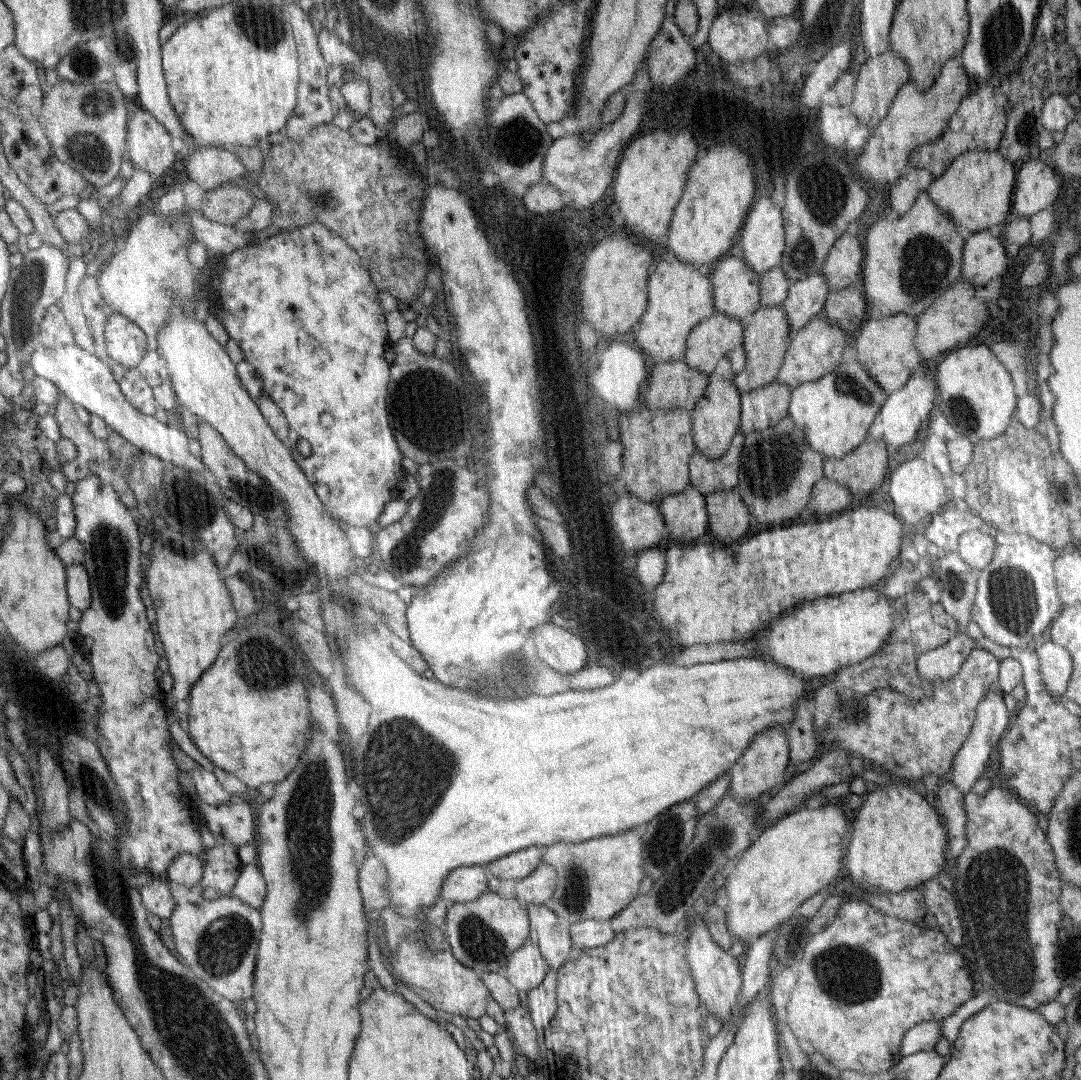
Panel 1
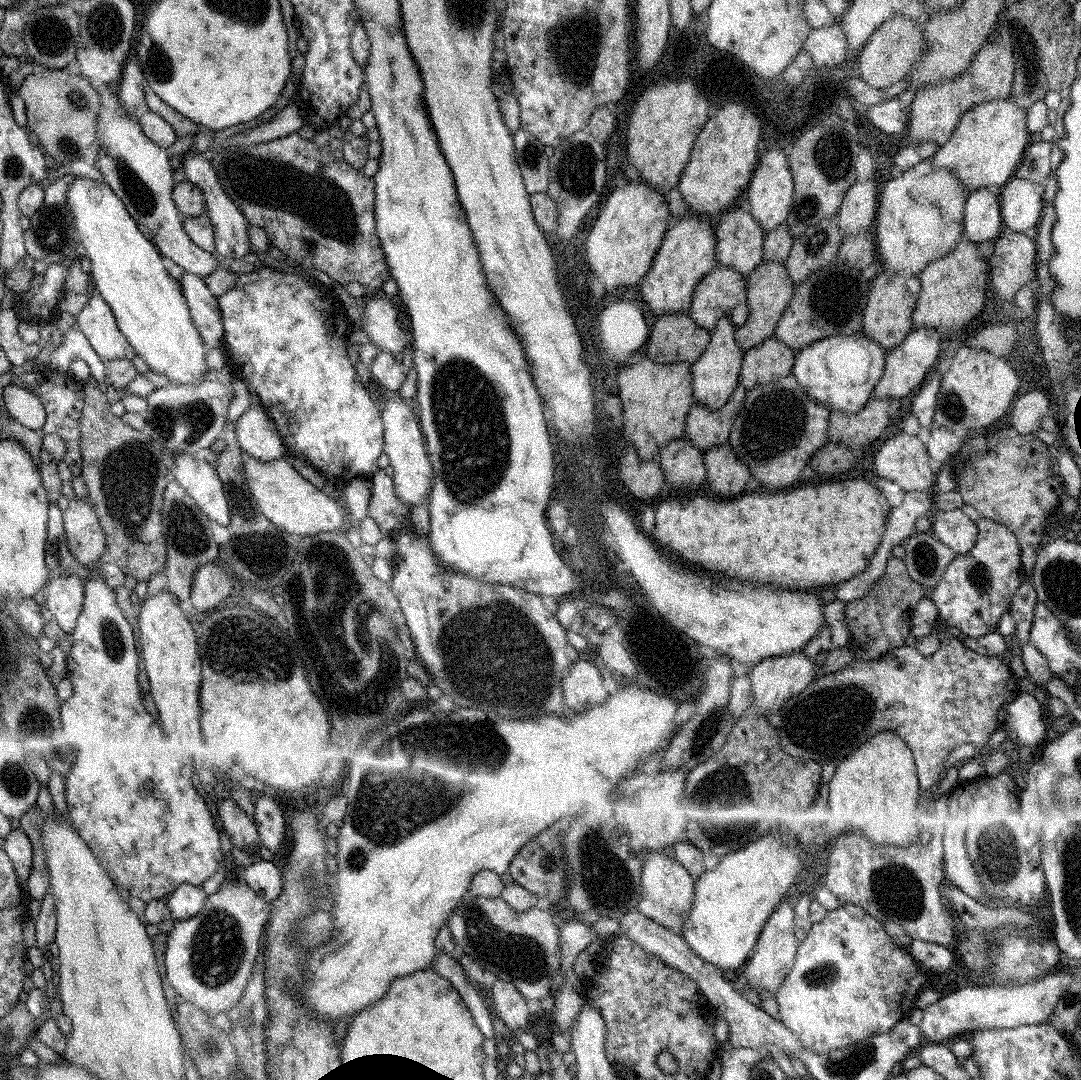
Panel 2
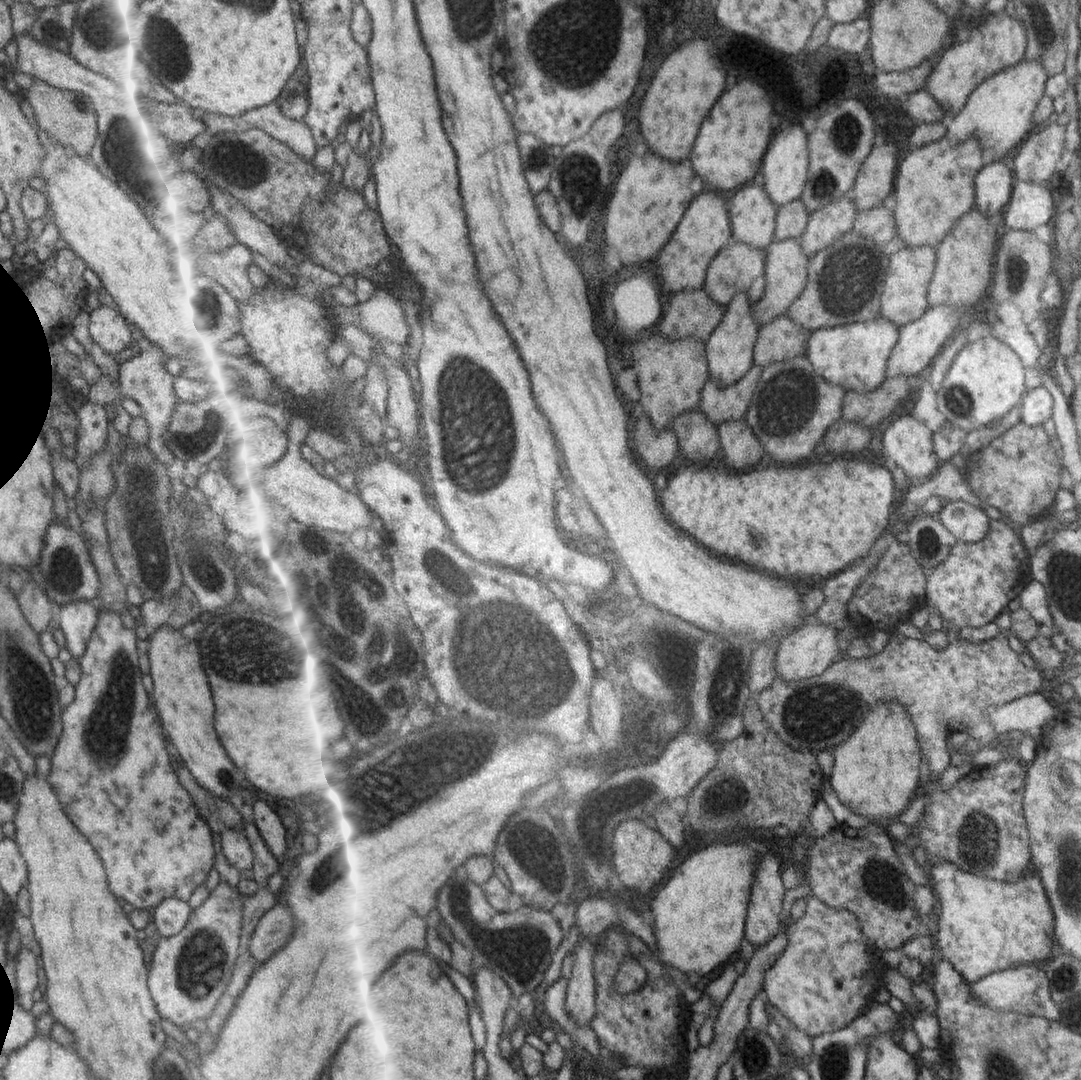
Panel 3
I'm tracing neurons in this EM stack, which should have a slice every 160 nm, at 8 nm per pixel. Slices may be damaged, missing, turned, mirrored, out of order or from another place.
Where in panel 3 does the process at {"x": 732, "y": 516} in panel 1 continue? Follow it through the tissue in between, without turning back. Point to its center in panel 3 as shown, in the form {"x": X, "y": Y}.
{"x": 742, "y": 449}

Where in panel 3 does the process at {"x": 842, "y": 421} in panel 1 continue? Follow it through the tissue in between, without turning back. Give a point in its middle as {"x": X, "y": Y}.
{"x": 856, "y": 355}

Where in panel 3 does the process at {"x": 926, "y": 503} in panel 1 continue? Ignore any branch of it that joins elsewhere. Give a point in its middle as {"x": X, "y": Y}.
{"x": 909, "y": 443}

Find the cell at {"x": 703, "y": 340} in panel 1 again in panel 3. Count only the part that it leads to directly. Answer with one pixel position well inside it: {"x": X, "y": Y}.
{"x": 738, "y": 267}

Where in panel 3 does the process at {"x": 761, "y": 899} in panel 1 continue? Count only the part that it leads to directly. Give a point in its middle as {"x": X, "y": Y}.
{"x": 699, "y": 914}

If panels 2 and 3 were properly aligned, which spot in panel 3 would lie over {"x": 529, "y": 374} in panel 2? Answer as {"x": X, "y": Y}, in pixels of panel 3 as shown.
{"x": 535, "y": 368}

